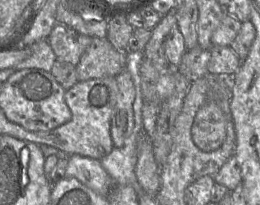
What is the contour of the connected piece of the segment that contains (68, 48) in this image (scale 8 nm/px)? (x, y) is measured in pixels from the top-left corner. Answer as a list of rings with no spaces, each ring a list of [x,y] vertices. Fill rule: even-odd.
[[[56,23],[47,40],[58,61],[77,66],[92,37],[78,33],[64,23]]]

